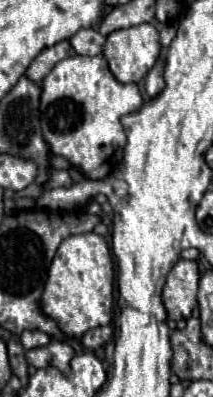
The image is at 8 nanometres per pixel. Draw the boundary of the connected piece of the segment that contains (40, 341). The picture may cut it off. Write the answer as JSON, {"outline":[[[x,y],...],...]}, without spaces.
{"outline":[[[23,331],[21,333],[21,343],[25,349],[33,349],[33,347],[43,347],[51,341],[51,337],[43,331]]]}

